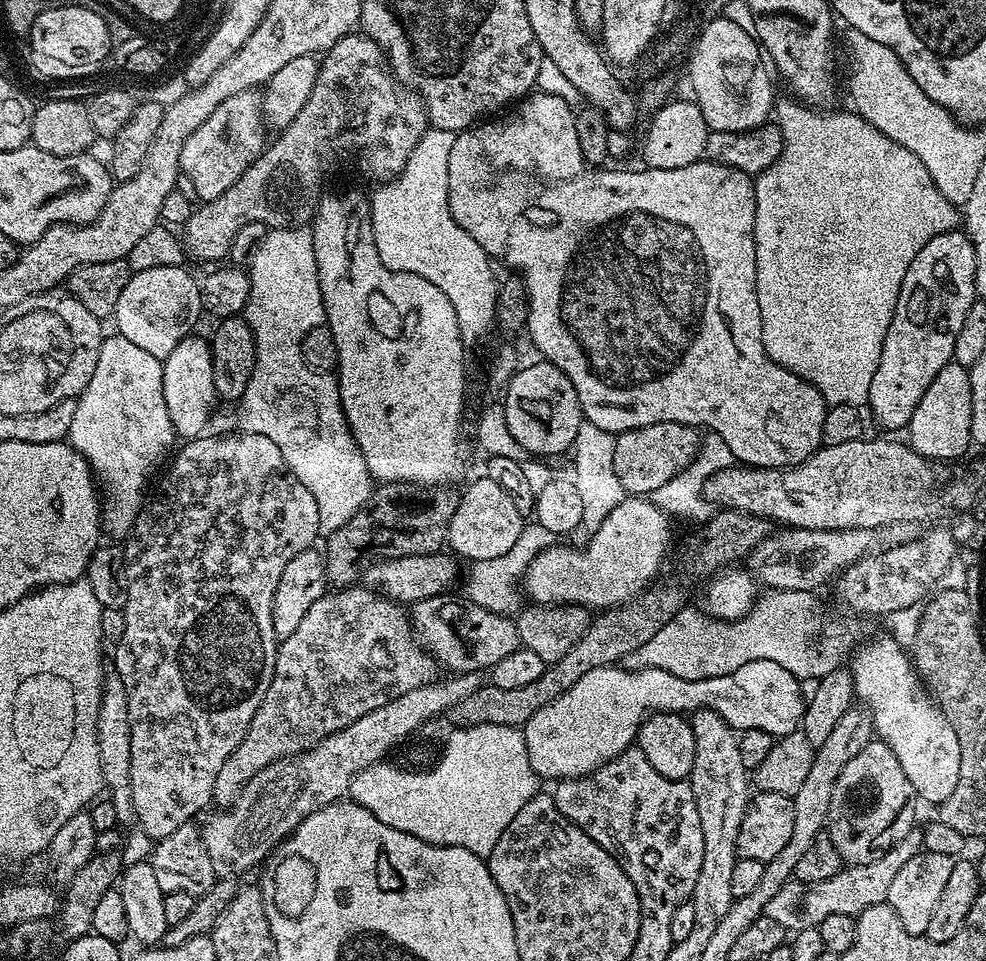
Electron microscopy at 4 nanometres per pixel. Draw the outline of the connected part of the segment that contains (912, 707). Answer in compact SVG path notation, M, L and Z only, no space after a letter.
M893 635L876 636L851 653L850 671L856 687L855 699L872 713L875 735L894 750L894 758L898 758L906 778L910 778L917 797L929 800L932 806L946 802L954 794L954 786L958 786L958 766L962 766L958 734L954 734L954 726L946 722L924 687L909 653Z

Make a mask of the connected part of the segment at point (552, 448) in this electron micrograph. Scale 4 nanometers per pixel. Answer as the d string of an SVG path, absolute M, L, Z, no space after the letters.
M543 358L537 361L537 364L528 364L525 368L523 365L503 389L502 403L506 426L509 427L515 442L524 448L529 457L549 458L548 456L560 456L563 452L565 455L571 449L574 438L578 434L578 426L582 423L578 394L574 390L574 382L570 382L570 378L566 378L566 374L558 370L558 366L554 366L549 360Z

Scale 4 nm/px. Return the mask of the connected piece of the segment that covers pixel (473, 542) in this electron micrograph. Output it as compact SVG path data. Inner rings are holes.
M487 474L481 475L468 489L460 492L460 501L454 510L454 518L450 518L447 547L457 557L465 556L468 562L498 558L518 542L518 534L526 527L525 517L514 506L510 494L498 486Z

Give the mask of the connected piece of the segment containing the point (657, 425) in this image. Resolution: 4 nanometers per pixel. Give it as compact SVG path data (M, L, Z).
M654 422L650 426L621 432L616 436L614 442L614 474L618 474L618 482L622 482L625 493L648 498L652 491L665 485L675 475L686 471L694 462L695 456L698 454L701 437L701 433L697 429L678 422Z

